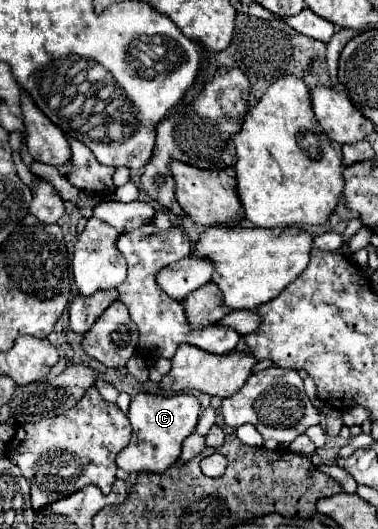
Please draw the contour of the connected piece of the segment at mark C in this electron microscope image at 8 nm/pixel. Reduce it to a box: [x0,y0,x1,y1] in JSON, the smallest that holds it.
[117,392,199,474]

